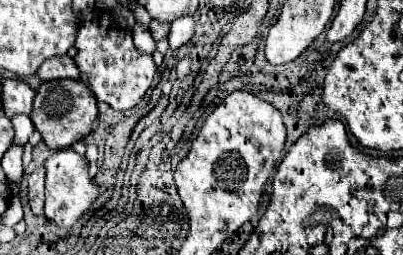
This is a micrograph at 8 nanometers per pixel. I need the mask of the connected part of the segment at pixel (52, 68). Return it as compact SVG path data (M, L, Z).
M63 55L63 57L53 57L51 61L45 61L39 67L37 75L41 77L41 81L79 79L79 69L77 69L77 63L69 55Z

